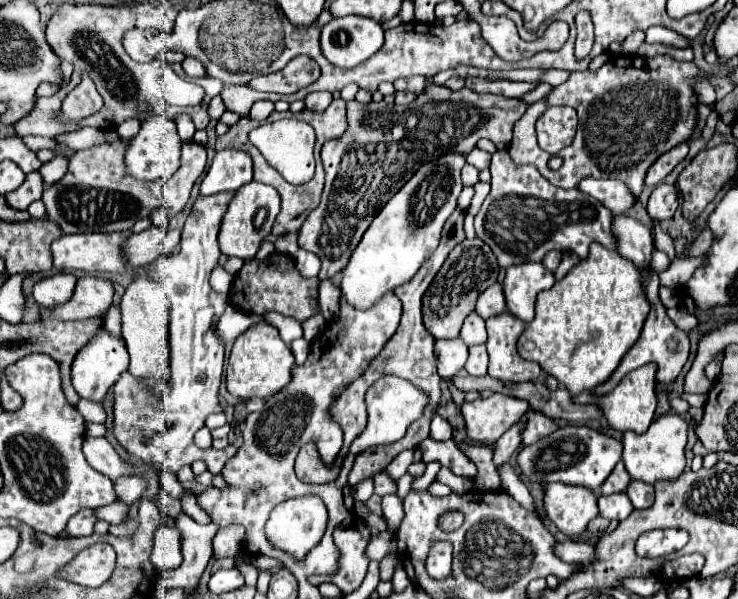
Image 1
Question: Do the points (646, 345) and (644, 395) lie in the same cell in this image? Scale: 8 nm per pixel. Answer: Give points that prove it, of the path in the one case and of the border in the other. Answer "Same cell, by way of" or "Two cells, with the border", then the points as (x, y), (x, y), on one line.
Two cells, with the border (590, 392), (594, 397), (608, 395), (628, 373), (649, 364), (656, 364), (655, 382), (657, 384)

